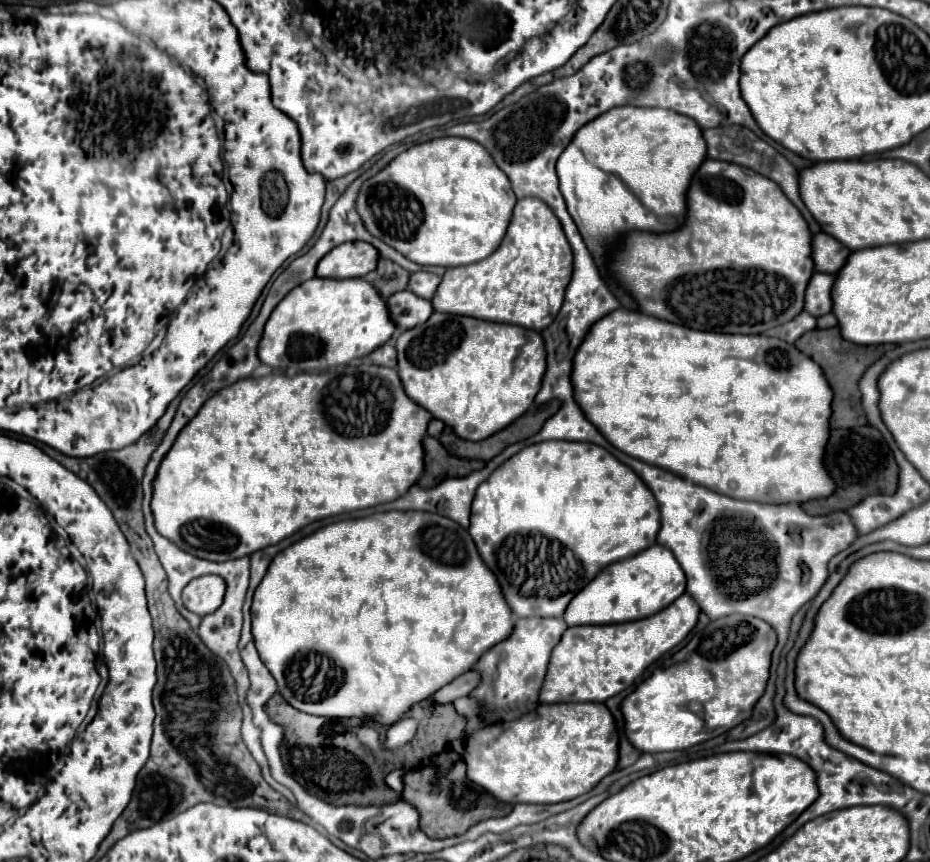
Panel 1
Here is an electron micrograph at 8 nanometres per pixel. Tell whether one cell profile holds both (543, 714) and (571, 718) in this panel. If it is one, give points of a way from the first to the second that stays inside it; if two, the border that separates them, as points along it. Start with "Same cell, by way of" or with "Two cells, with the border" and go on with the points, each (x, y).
Same cell, by way of (557, 717)

